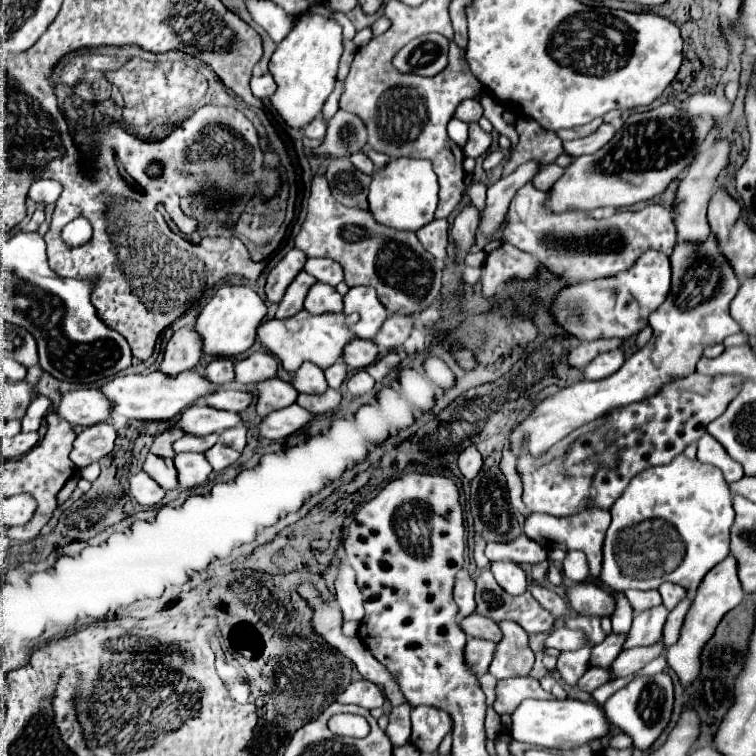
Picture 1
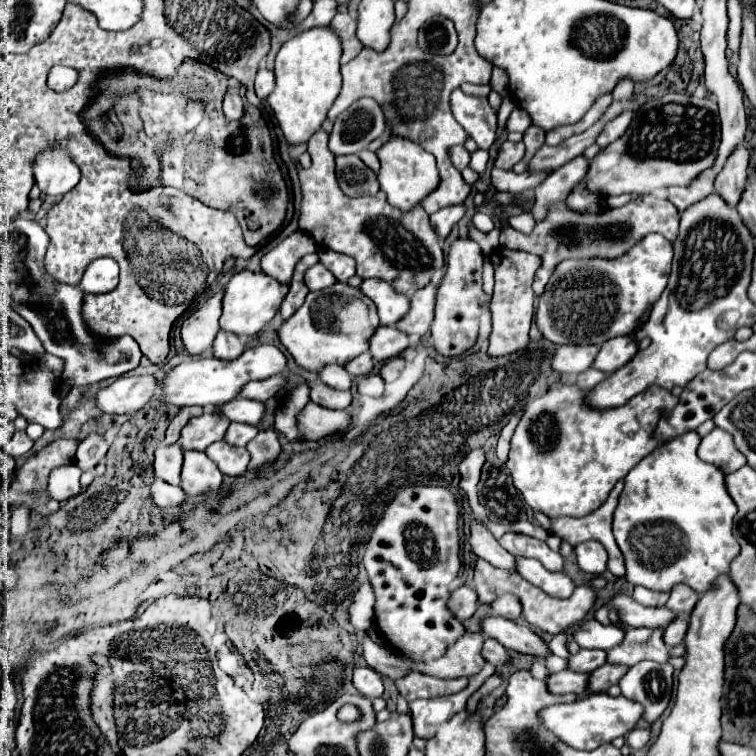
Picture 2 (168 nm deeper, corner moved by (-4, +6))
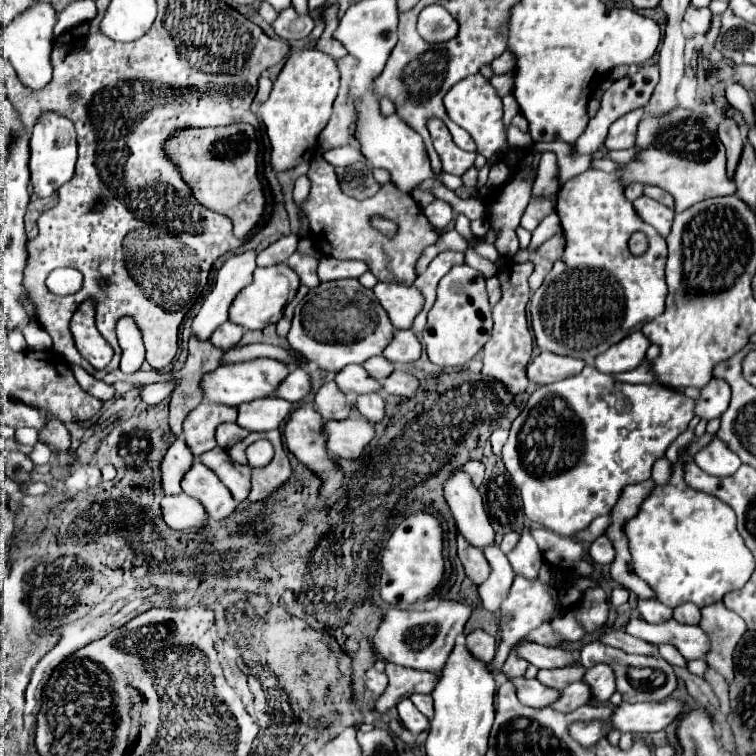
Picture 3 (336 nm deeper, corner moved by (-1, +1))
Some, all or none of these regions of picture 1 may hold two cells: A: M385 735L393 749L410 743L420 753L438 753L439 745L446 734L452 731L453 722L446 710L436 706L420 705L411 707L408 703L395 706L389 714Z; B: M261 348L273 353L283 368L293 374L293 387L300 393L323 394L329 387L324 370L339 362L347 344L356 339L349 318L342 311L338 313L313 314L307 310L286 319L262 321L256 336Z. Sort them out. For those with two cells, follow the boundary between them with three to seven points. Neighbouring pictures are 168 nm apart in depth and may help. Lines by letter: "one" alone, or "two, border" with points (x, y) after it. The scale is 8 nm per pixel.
A: two, border (412, 707), (409, 711), (411, 725), (410, 742)
B: two, border (323, 371), (314, 362), (306, 360), (293, 375)

